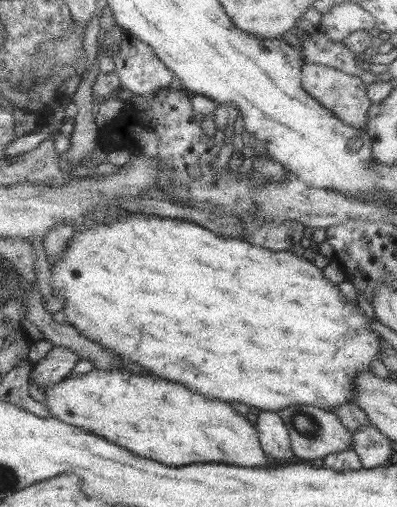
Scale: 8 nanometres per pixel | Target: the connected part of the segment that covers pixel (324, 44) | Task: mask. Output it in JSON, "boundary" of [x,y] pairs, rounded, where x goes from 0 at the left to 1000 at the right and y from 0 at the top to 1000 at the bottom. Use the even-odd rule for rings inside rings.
{"boundary":[[[763,36],[736,63],[761,81],[761,103],[776,126],[831,130],[904,152],[917,142],[897,122],[897,105],[861,85],[839,83],[806,51],[786,51]]]}

